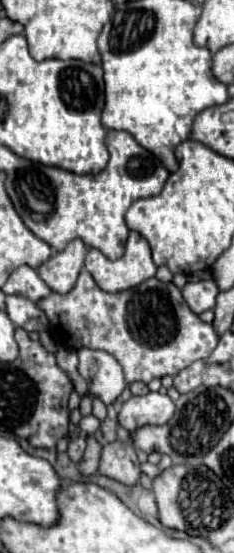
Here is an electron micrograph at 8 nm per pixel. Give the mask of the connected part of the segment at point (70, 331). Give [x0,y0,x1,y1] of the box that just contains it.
[38,270,218,384]

